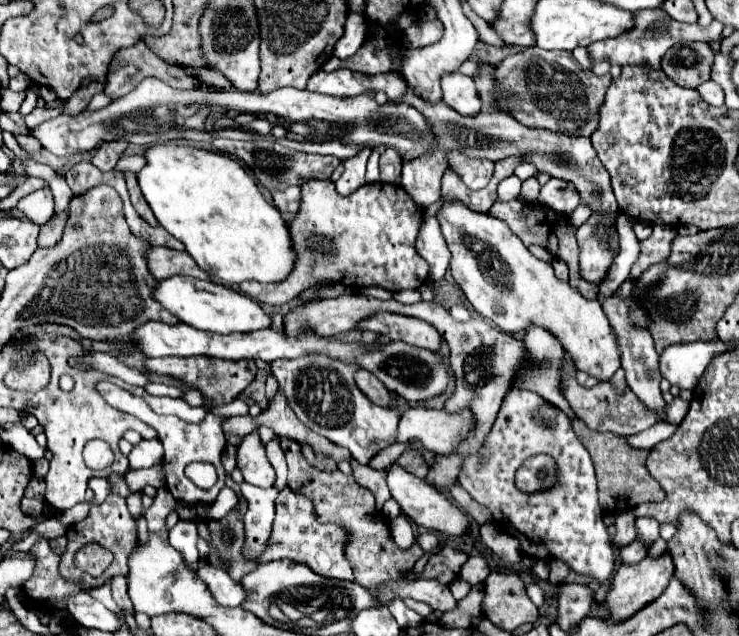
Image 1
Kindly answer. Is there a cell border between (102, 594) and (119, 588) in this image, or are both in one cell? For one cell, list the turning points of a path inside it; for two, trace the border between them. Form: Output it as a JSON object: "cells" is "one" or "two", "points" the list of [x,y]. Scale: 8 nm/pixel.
{"cells":"two","points":[[110,585],[112,589],[113,599],[115,600],[115,603],[117,603],[117,605],[122,609]]}

